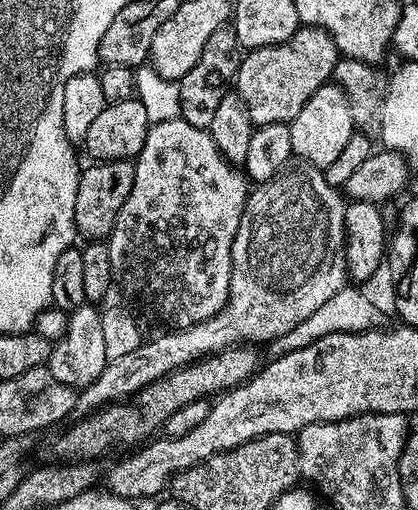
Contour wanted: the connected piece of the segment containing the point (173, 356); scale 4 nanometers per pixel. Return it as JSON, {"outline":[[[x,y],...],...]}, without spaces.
{"outline":[[[296,164],[291,168],[279,170],[268,182],[259,183],[248,195],[242,220],[238,224],[238,232],[234,236],[228,303],[202,324],[185,330],[169,329],[167,331],[169,334],[160,334],[149,342],[148,339],[141,341],[134,352],[129,352],[116,360],[108,360],[106,368],[102,368],[102,376],[98,376],[94,384],[77,393],[75,413],[80,416],[95,414],[103,406],[132,399],[142,388],[154,384],[156,380],[162,380],[168,374],[192,362],[200,361],[201,358],[221,354],[231,346],[257,344],[256,342],[271,344],[276,338],[285,336],[292,328],[297,328],[298,324],[313,315],[326,300],[346,286],[345,205],[341,191],[335,186],[326,184],[323,170],[319,170],[316,166]]]}

